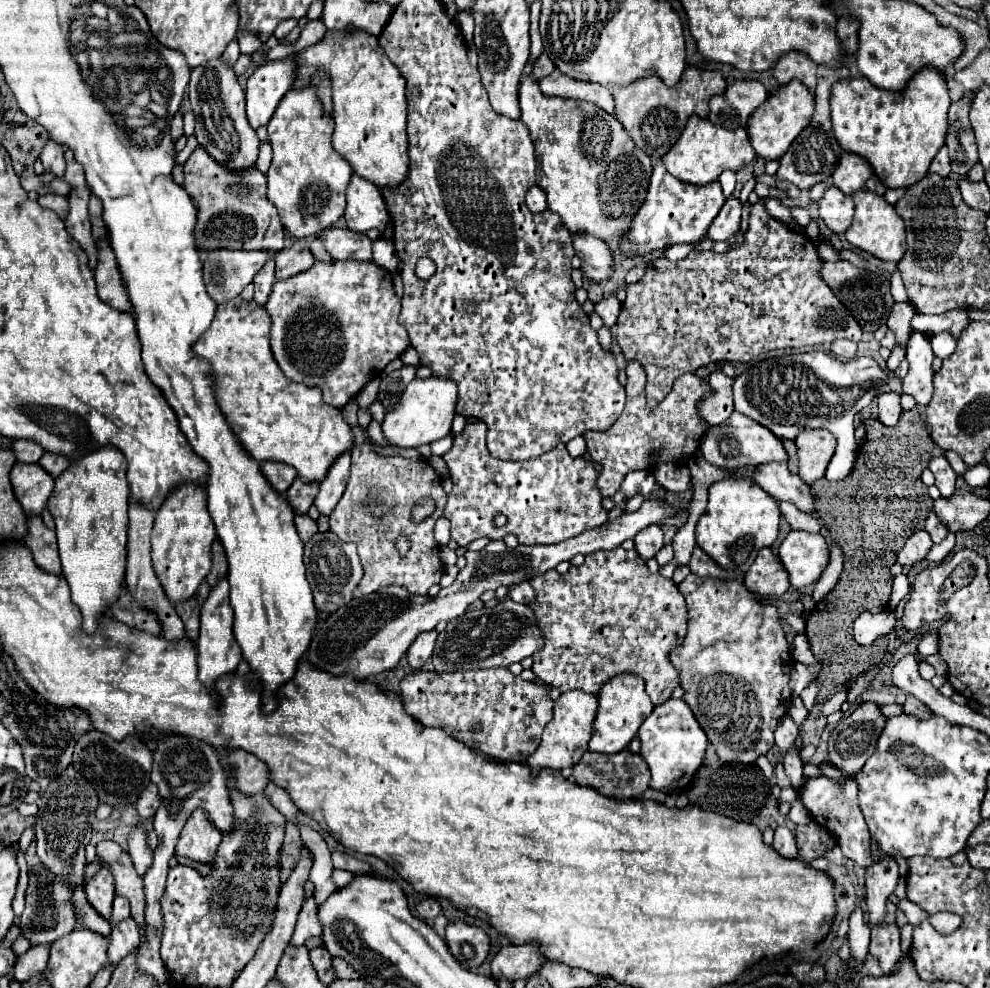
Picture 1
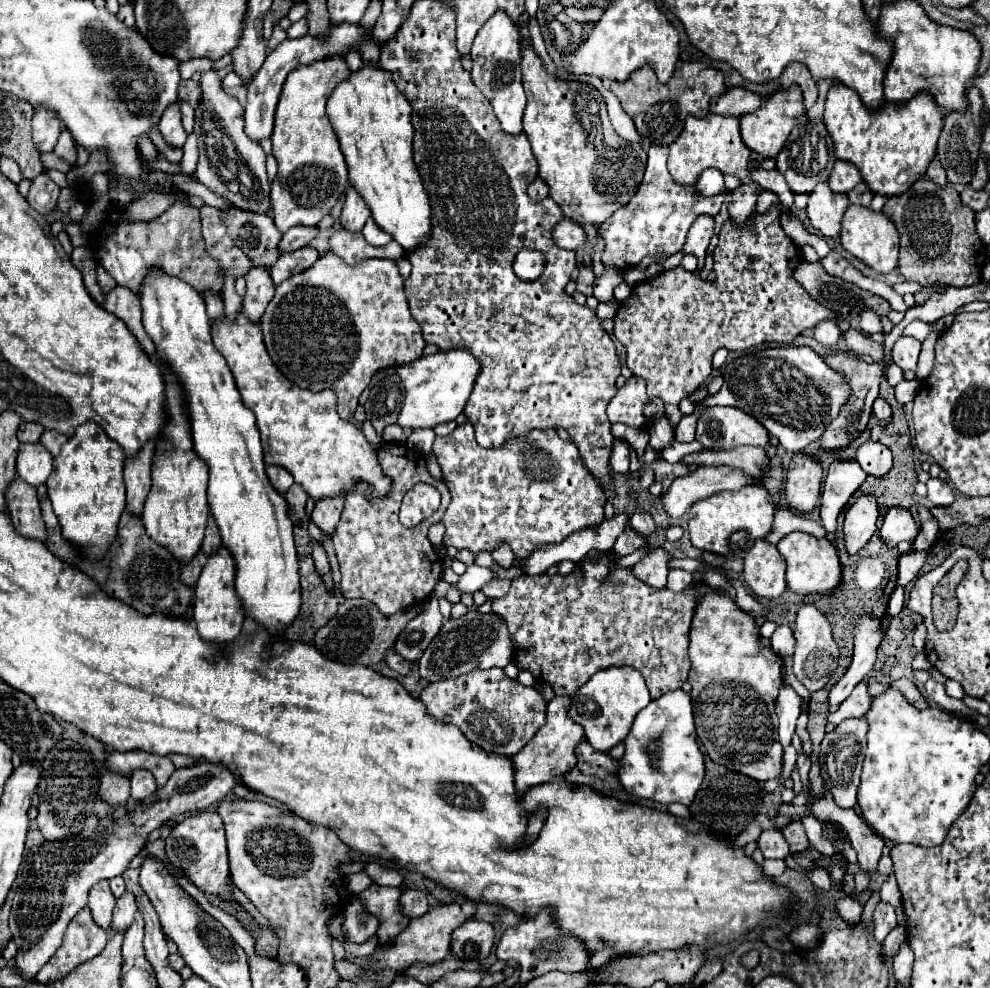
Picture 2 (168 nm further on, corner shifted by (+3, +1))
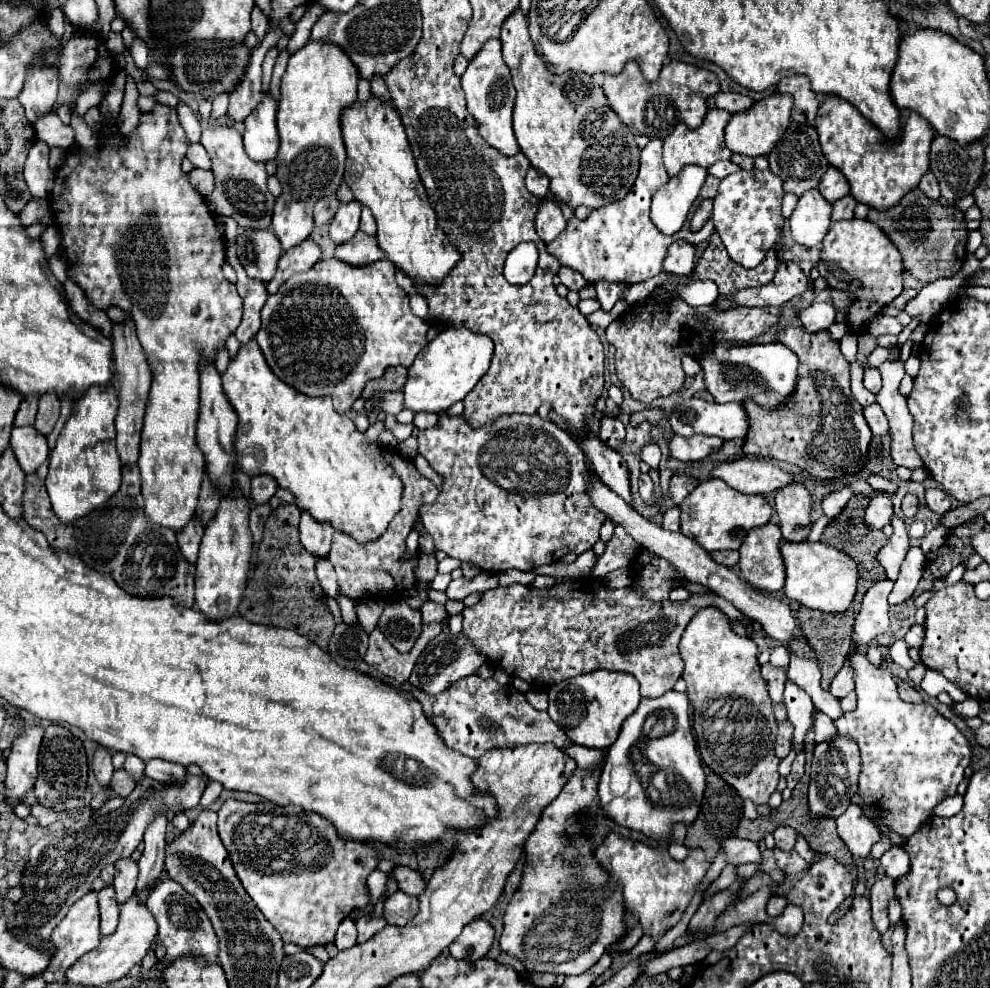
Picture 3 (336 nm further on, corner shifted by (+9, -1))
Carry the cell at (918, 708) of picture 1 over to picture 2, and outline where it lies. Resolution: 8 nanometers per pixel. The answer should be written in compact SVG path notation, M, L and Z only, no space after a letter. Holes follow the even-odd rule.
M899 679L899 681L893 681L891 687L893 687L893 689L901 689L903 697L905 697L915 709L927 709L927 707L929 707L929 703L927 703L925 697L919 693L919 689L913 685L913 681L909 681L909 679Z

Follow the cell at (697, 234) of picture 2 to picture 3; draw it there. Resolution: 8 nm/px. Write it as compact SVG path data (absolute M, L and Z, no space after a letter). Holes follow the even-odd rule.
M675 241L667 255L665 255L665 263L661 265L661 273L667 275L689 275L693 271L695 265L695 247L683 241Z

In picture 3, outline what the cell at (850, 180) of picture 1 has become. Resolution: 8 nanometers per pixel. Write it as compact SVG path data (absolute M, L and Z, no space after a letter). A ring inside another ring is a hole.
M829 167L825 171L825 175L821 177L821 183L819 183L817 189L829 203L835 203L841 197L849 195L849 183L847 183L845 175L841 171L837 171L835 167Z

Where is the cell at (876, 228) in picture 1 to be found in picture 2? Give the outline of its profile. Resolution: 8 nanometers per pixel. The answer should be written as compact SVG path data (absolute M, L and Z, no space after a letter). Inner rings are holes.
M849 205L843 217L843 229L841 229L841 245L855 257L863 259L869 267L881 273L889 273L897 267L899 257L899 233L895 229L895 223L881 211L873 211L869 207L861 205Z

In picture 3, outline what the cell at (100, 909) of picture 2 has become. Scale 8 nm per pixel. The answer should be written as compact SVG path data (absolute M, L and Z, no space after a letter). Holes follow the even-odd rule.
M113 887L97 891L99 909L101 909L101 935L111 935L119 923L119 903L115 901Z

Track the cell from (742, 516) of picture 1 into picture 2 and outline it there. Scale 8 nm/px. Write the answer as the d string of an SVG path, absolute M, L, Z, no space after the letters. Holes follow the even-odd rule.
M745 485L739 491L723 491L697 501L689 509L687 533L691 543L701 551L711 551L729 559L743 559L757 539L767 537L773 525L771 495L763 485Z

